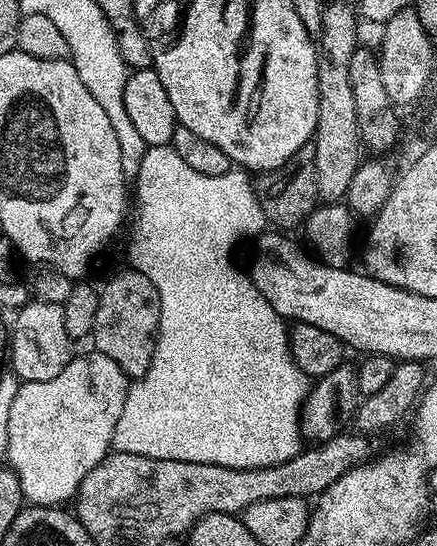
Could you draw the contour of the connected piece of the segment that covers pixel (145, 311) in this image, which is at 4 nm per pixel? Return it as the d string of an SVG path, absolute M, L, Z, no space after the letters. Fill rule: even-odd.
M126 268L120 274L115 274L99 290L99 303L97 304L97 320L93 331L95 338L94 349L100 354L109 356L120 366L124 374L132 379L141 378L149 368L155 351L155 340L159 336L159 293L153 288L153 280L134 268Z

